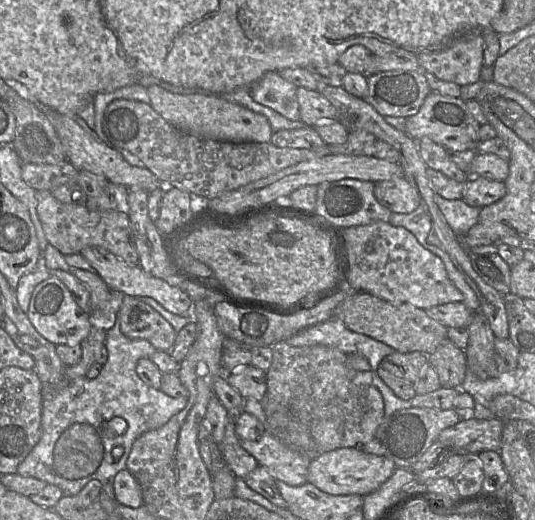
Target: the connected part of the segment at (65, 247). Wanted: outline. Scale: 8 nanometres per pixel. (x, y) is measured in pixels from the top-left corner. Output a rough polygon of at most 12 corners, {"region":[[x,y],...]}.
{"region":[[37,191],[45,237],[64,256],[97,247],[139,257],[127,213]]}

